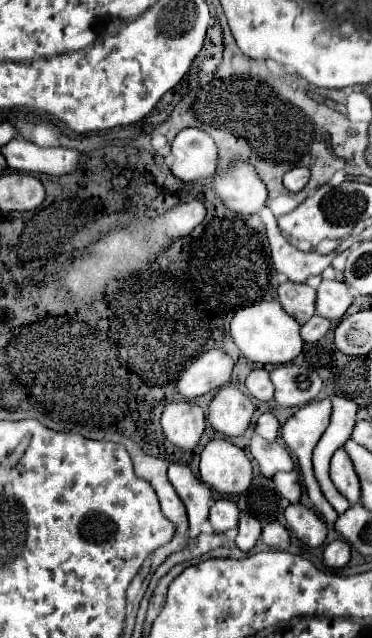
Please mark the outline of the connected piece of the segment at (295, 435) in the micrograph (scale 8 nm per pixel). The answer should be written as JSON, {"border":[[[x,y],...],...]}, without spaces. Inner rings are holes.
{"border":[[[318,400],[318,402],[310,402],[306,406],[302,406],[296,414],[292,414],[284,428],[282,428],[282,438],[286,442],[286,446],[290,448],[290,452],[294,452],[294,456],[298,458],[298,466],[300,466],[300,472],[302,472],[302,478],[304,478],[304,486],[306,486],[306,492],[308,492],[308,498],[310,502],[314,504],[314,508],[322,514],[322,518],[328,522],[328,524],[334,524],[338,514],[336,510],[328,504],[328,500],[322,496],[322,490],[314,478],[314,470],[312,470],[312,450],[316,446],[316,442],[320,440],[320,436],[324,434],[324,430],[328,428],[328,422],[330,422],[330,412],[332,412],[332,404],[330,400]]]}

